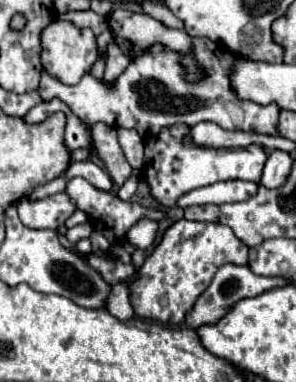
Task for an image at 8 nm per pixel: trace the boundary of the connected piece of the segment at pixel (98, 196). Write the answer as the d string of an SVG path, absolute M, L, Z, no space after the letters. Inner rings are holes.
M76 177L72 181L68 181L66 185L66 193L72 197L72 201L76 203L78 209L82 209L84 213L88 213L90 217L90 223L96 227L96 231L100 231L102 235L108 237L108 241L114 245L118 241L124 239L124 235L130 231L130 227L134 227L140 219L154 219L154 221L162 221L166 219L166 211L160 211L160 209L146 209L138 203L130 203L130 201L120 201L116 195L110 195L106 191L100 191L96 189L94 185L90 185L86 179L82 177Z

